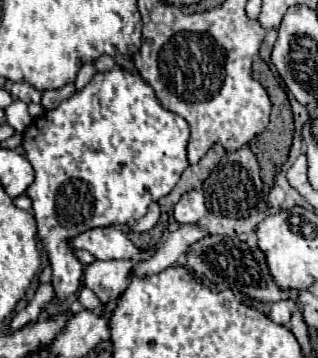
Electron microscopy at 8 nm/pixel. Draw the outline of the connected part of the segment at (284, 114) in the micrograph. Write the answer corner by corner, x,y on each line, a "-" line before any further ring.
256,58
256,60
254,60
252,76
266,88
266,92
268,92
268,96
270,96
270,100
272,100
270,128
268,128
262,136
258,136
258,140
252,140
252,142
250,142
250,148
252,148
252,152
254,152
256,158
258,158
258,164
260,164
264,182
266,182
266,186
270,186
270,182
274,180
274,176
280,172
282,164
284,164
286,158
288,158
288,152
290,152
290,146
292,146
292,136
294,136
294,120
292,120
292,110
290,110
290,102
288,102
288,98
286,98
286,92
280,88
278,80
274,78
274,74
270,72
268,64
266,64
262,58

